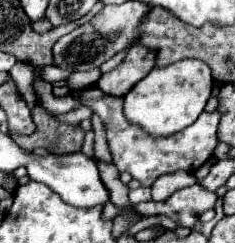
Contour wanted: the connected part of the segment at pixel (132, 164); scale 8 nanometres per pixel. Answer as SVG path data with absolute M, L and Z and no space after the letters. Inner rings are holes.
M43 79L35 81L35 93L39 99L39 105L43 105L51 115L61 115L67 111L73 111L79 105L87 105L91 107L93 113L97 113L103 119L103 125L107 129L107 141L109 141L109 151L113 157L113 163L117 165L119 171L127 171L133 179L141 181L143 187L151 187L151 183L165 175L165 173L173 173L173 171L197 171L205 161L209 161L213 157L213 151L219 143L217 139L217 125L219 125L219 111L207 113L203 111L199 115L199 119L185 127L179 133L173 133L169 137L153 137L149 133L145 133L139 125L133 125L125 119L123 115L123 99L121 97L113 97L113 95L105 95L101 93L101 89L97 87L89 87L85 89L79 97L73 97L71 93L67 97L55 97L51 93L51 85Z

